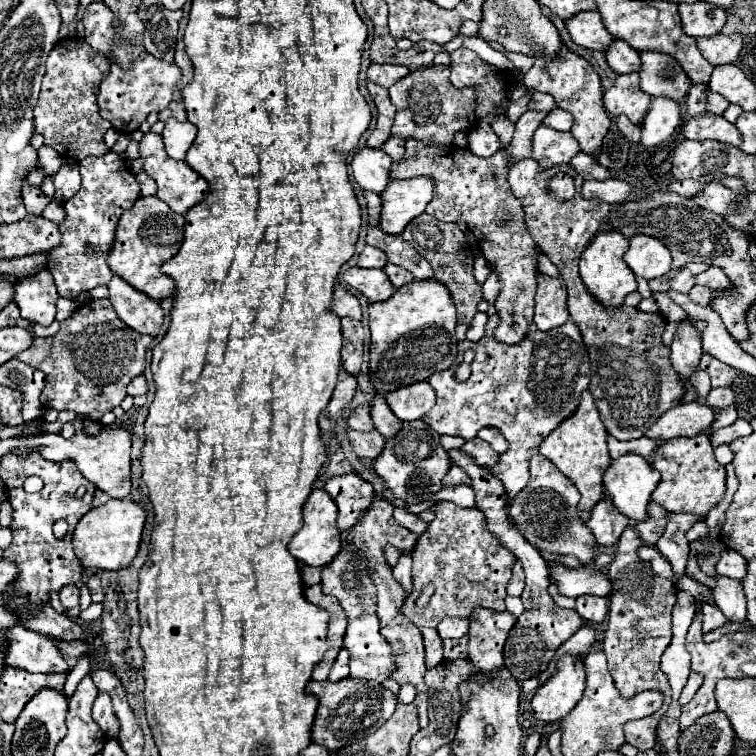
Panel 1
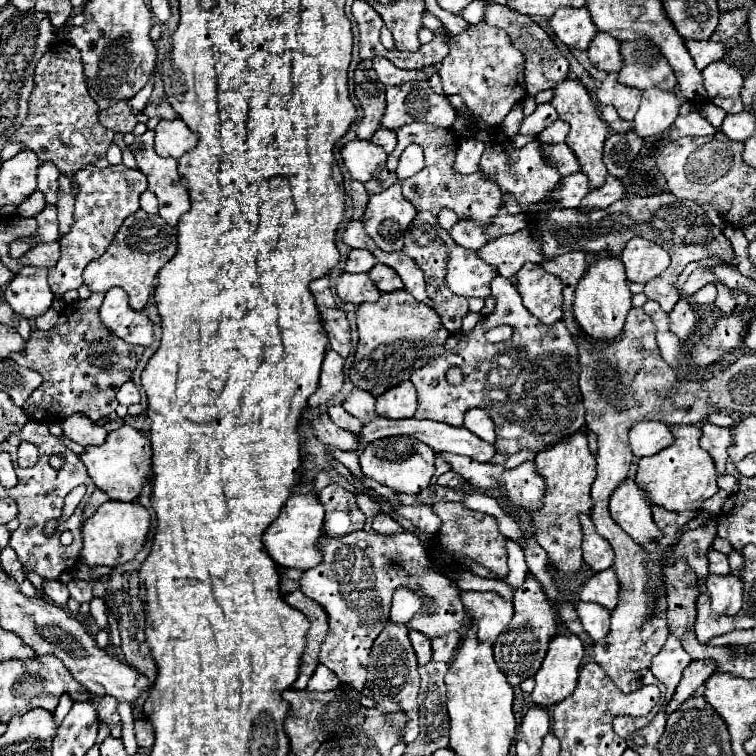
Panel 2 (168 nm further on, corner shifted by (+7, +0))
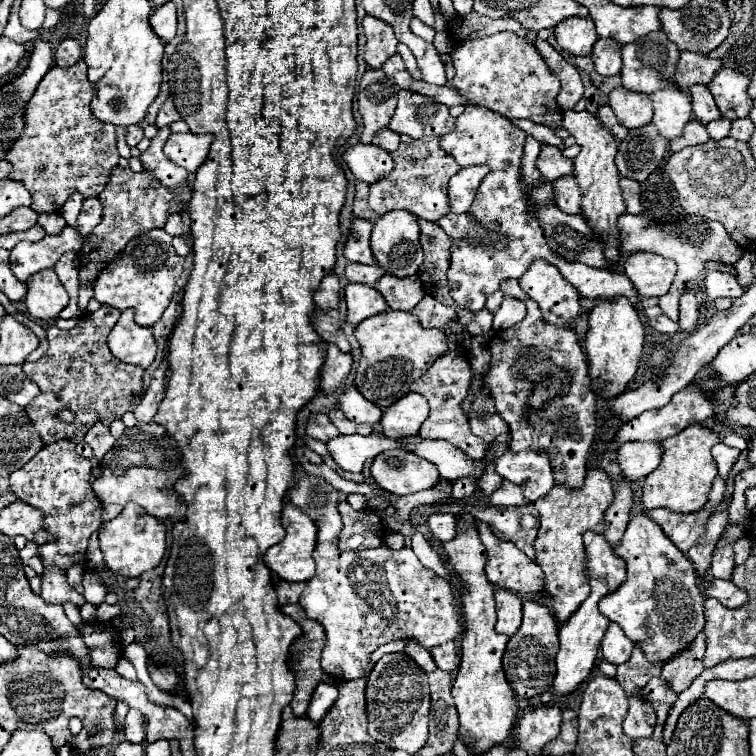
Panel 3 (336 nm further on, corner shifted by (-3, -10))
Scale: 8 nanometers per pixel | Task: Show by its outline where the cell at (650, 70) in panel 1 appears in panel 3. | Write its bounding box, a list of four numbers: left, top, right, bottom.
[620,30,680,94]

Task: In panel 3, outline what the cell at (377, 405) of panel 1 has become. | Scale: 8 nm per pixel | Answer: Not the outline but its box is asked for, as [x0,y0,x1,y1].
[340,386,382,424]

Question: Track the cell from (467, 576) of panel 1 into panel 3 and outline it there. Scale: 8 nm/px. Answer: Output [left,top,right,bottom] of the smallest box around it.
[478,522,542,592]

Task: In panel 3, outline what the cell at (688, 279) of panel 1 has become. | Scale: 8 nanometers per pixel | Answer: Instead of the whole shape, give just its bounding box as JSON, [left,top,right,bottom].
[706,272,746,300]

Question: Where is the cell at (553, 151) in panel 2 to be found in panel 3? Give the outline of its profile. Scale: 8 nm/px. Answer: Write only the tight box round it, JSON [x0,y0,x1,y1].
[536,144,574,182]

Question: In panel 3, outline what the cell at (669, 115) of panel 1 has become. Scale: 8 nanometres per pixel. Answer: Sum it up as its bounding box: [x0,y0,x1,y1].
[650,88,692,140]

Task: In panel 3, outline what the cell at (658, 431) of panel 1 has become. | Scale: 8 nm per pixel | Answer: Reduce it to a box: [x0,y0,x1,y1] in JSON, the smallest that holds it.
[618,442,660,480]

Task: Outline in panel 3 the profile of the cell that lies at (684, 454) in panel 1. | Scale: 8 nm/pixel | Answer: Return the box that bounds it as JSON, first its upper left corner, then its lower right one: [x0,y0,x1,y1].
[642,424,720,512]

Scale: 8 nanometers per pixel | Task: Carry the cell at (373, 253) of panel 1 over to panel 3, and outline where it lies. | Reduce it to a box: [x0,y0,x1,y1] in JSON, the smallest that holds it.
[346,264,384,286]

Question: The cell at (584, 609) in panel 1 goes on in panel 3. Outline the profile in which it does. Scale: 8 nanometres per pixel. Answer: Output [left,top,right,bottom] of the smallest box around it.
[602,622,634,666]

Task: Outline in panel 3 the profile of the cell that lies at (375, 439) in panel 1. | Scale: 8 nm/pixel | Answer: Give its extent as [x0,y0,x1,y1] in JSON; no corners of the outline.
[306,414,340,442]

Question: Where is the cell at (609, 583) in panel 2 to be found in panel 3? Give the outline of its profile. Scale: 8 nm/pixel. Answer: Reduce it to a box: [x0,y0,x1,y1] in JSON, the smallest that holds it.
[600,514,706,664]

